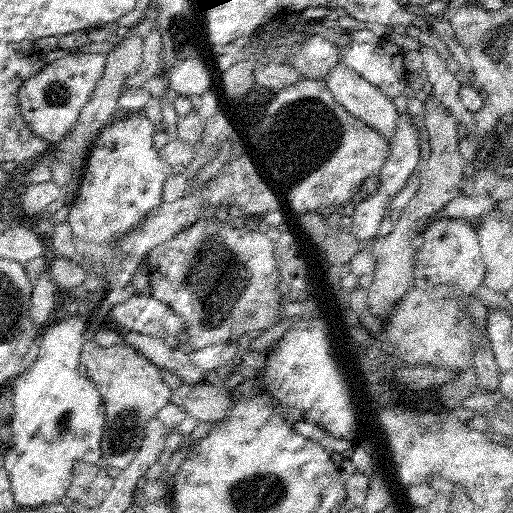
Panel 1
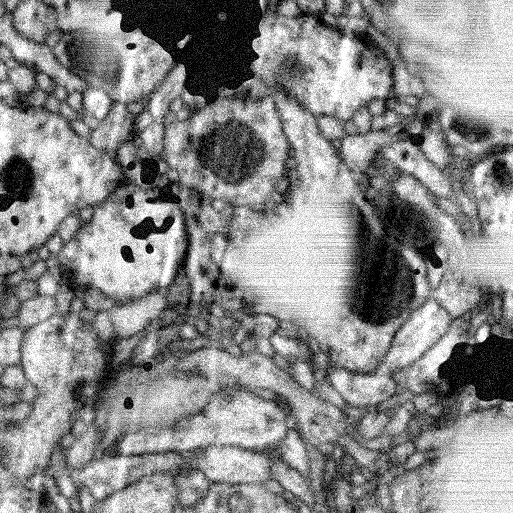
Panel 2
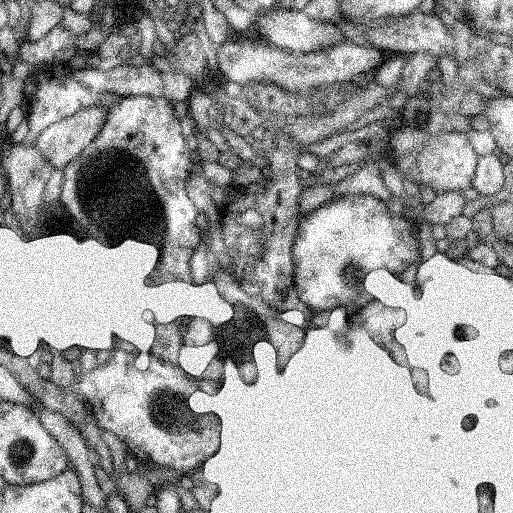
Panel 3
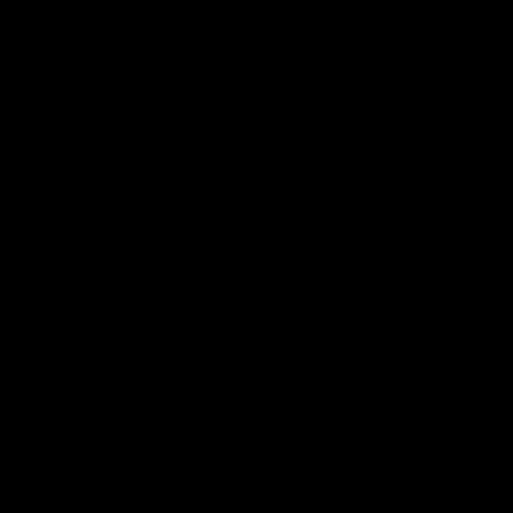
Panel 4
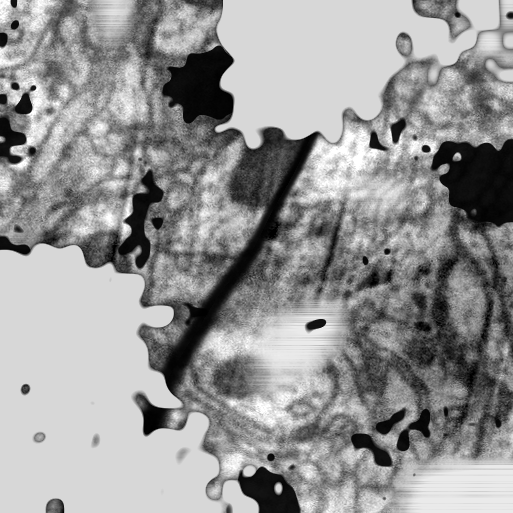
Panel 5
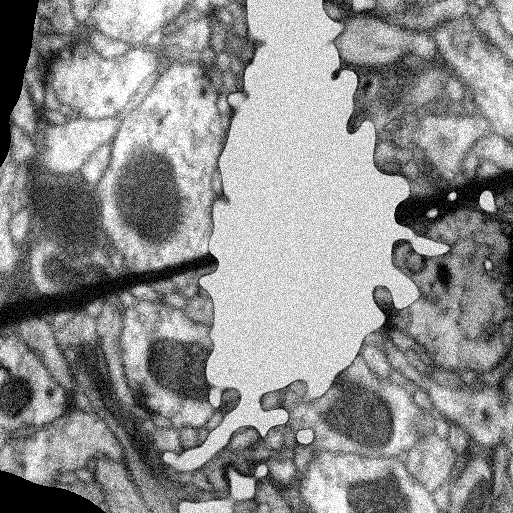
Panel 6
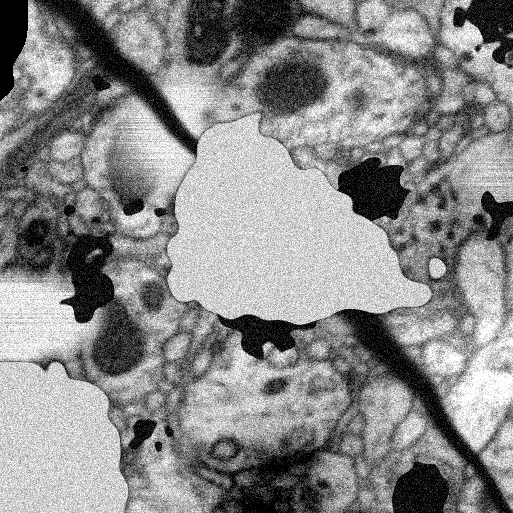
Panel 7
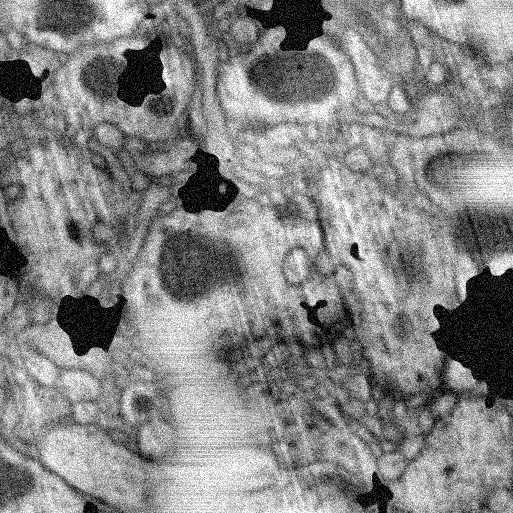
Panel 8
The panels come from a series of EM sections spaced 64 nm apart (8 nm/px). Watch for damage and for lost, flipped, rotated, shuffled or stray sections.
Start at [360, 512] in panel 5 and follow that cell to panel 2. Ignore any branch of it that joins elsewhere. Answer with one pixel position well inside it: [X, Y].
[6, 343]

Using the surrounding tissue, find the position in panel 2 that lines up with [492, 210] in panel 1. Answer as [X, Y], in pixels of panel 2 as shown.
[288, 466]

